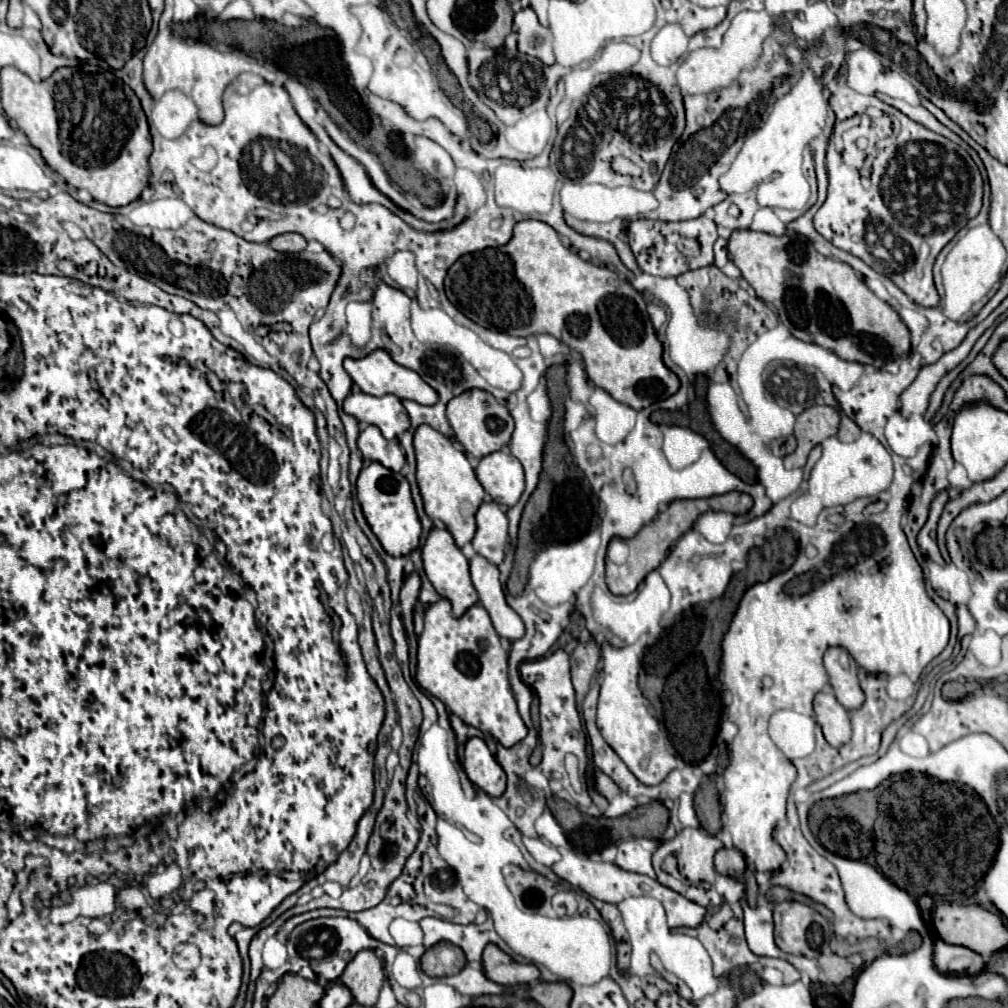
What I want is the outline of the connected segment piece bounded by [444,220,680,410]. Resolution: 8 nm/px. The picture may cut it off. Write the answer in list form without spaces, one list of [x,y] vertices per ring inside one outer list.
[[[540,220],[518,222],[512,240],[504,248],[486,248],[458,258],[448,268],[444,282],[448,300],[478,326],[510,336],[550,334],[580,352],[588,380],[634,410],[670,398],[680,386],[678,376],[662,362],[662,344],[650,324],[642,294],[616,272],[582,260],[576,252],[562,246],[556,230]]]

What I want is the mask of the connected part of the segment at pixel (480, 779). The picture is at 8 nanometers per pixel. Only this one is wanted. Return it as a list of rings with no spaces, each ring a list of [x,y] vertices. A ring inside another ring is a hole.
[[[468,738],[464,752],[464,772],[474,786],[482,788],[490,796],[502,796],[506,790],[506,774],[482,738]]]

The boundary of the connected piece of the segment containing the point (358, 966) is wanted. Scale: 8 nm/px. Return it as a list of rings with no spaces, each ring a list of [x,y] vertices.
[[[360,950],[340,976],[342,984],[350,990],[352,998],[362,1006],[374,1006],[384,980],[380,958],[372,950]]]

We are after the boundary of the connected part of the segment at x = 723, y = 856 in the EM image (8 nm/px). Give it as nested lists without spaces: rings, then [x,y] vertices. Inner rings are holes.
[[[722,848],[714,856],[714,866],[716,866],[716,872],[722,874],[722,876],[730,876],[730,878],[742,880],[746,862],[744,862],[744,856],[742,856],[740,850],[736,850],[736,848],[726,850],[726,848]]]

